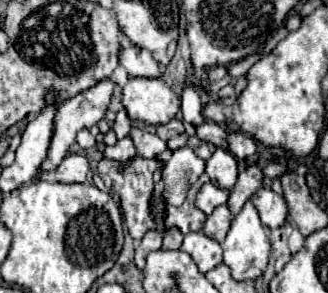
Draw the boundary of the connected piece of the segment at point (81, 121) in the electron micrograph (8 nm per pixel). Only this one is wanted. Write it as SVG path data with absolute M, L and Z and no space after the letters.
M104 79L104 81L98 81L94 87L70 97L68 101L64 101L58 109L58 115L56 115L56 125L54 125L54 137L52 137L52 145L50 145L50 151L48 151L48 159L46 163L42 165L44 171L50 171L50 169L56 169L60 165L60 161L66 157L68 149L74 145L74 137L78 135L80 129L90 129L92 125L96 125L108 105L110 105L110 97L112 97L112 91L114 91L114 83L110 79Z

